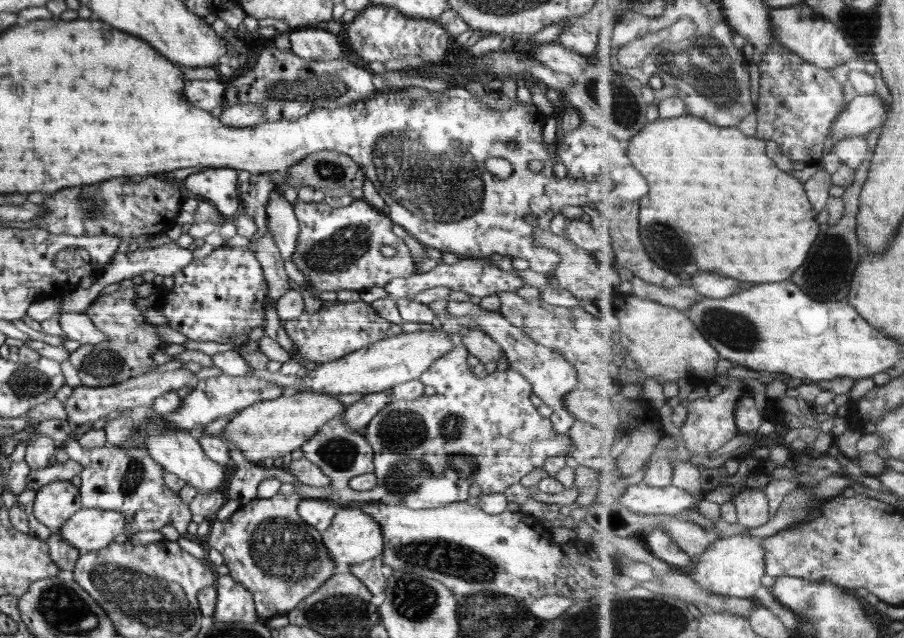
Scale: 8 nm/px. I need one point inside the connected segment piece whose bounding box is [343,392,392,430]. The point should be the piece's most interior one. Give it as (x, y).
(357, 416)

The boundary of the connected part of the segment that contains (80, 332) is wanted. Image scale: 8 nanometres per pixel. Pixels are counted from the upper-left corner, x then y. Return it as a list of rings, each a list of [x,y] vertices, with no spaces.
[[[60,310],[57,319],[64,336],[70,340],[77,340],[81,345],[95,345],[107,339],[107,334],[100,332],[85,312],[76,313]]]

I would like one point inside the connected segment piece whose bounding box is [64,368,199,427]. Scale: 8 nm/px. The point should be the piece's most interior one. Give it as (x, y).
(86, 404)

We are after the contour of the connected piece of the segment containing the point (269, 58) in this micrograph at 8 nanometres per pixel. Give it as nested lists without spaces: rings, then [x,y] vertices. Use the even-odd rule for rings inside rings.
[[[266,46],[258,54],[252,70],[248,70],[244,76],[229,79],[225,86],[224,107],[256,103],[267,110],[264,121],[290,120],[300,118],[314,108],[335,109],[368,100],[376,94],[378,90],[373,84],[372,76],[364,68],[358,68],[342,59],[312,62],[300,59],[291,50],[282,51],[276,46]]]

